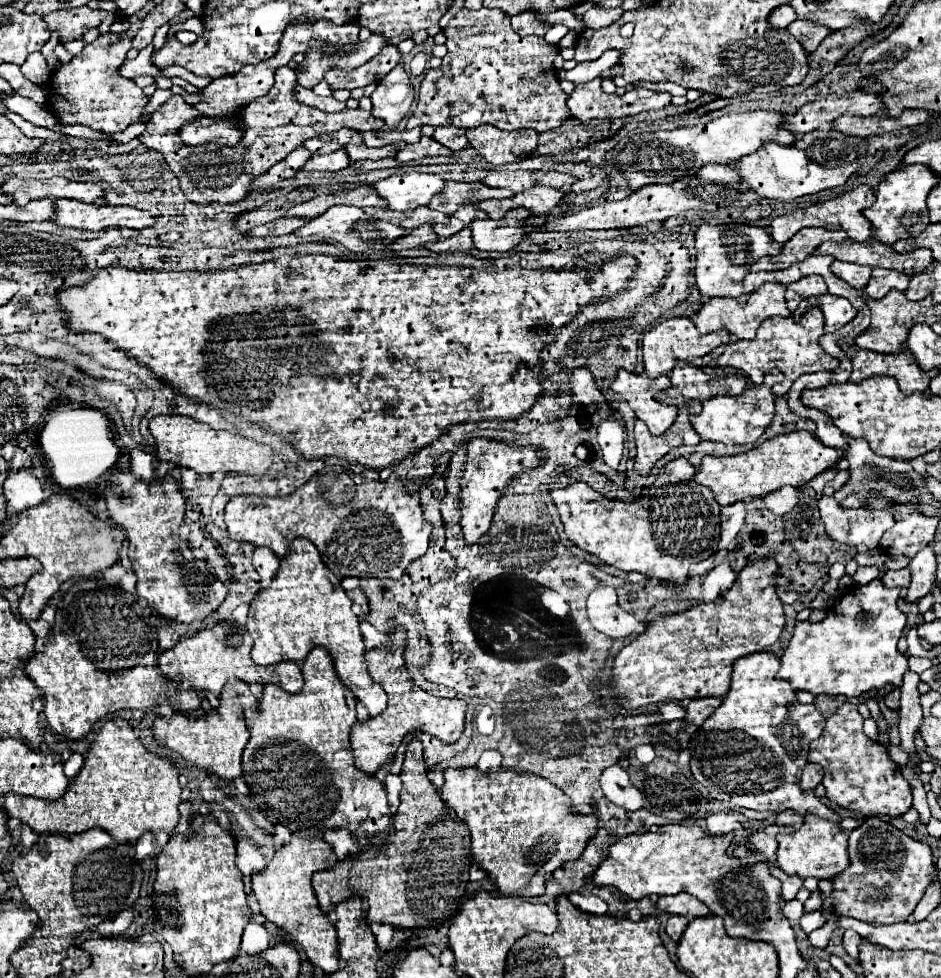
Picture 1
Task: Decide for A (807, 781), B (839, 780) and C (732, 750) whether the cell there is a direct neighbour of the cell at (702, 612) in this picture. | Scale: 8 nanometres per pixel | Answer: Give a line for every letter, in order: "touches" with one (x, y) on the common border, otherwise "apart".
A: apart
B: apart
C: touches (732, 669)

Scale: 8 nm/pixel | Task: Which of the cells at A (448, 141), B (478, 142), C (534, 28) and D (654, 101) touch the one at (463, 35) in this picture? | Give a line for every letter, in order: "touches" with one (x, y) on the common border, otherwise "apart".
A: touches (453, 126)
B: touches (505, 129)
C: touches (520, 34)
D: touches (567, 106)

